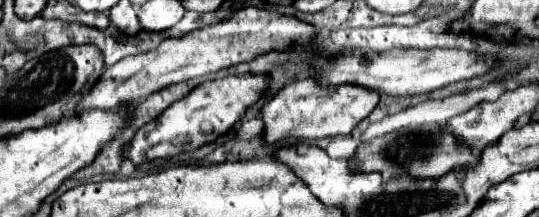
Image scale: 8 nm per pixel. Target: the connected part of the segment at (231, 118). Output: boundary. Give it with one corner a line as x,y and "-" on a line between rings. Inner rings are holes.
228,74
224,78
218,78
194,88
188,96
168,106
158,118
144,124
136,132
132,142
124,148
122,156
134,164
142,164
146,160
172,158
172,156
178,156
180,152
192,152
208,142
214,142
216,138
224,136
244,116
246,108
260,98
262,90
266,90
268,82
270,80
260,74
258,76

